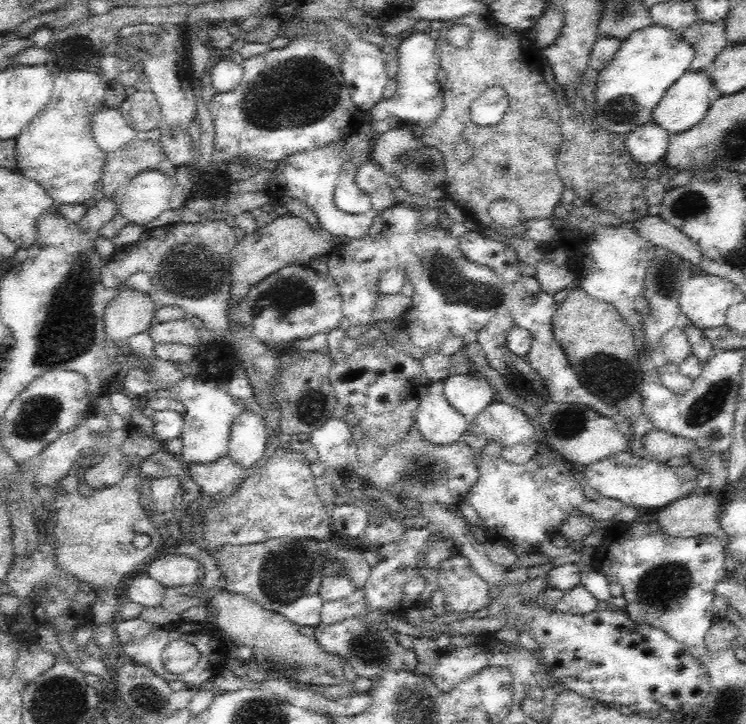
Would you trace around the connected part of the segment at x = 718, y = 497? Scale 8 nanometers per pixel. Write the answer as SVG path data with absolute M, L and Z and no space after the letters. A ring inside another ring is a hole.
M693 491L674 502L667 504L656 512L656 522L666 533L672 536L699 537L704 534L717 536L723 544L728 545L726 531L721 527L718 516L720 515L721 502L726 494L707 491Z

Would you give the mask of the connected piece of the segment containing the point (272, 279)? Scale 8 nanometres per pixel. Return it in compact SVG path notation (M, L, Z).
M288 264L255 284L231 311L233 322L249 326L252 335L266 345L308 339L319 333L328 336L343 317L343 297L334 282L316 273L309 264Z

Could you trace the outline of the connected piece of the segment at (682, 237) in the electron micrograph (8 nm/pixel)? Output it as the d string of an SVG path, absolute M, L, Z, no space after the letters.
M660 214L642 216L633 222L633 228L644 240L652 243L656 248L663 247L690 264L697 264L703 260L698 245L684 232L668 224Z

